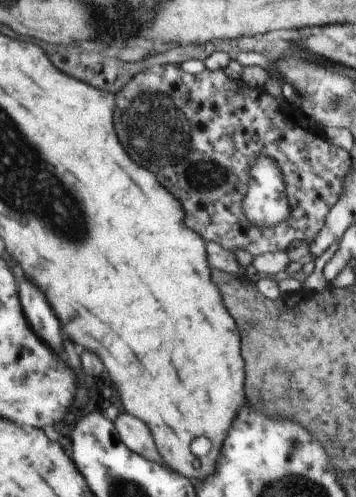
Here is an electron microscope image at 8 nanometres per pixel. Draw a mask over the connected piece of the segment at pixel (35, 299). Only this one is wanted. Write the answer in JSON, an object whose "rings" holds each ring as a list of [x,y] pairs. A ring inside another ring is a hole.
{"rings":[[[21,283],[19,287],[19,299],[23,299],[23,307],[26,314],[27,323],[35,335],[45,341],[49,347],[55,347],[55,351],[63,352],[61,347],[61,331],[59,331],[59,323],[55,319],[55,315],[51,313],[45,297],[39,293],[39,289],[35,289],[31,283]]]}

